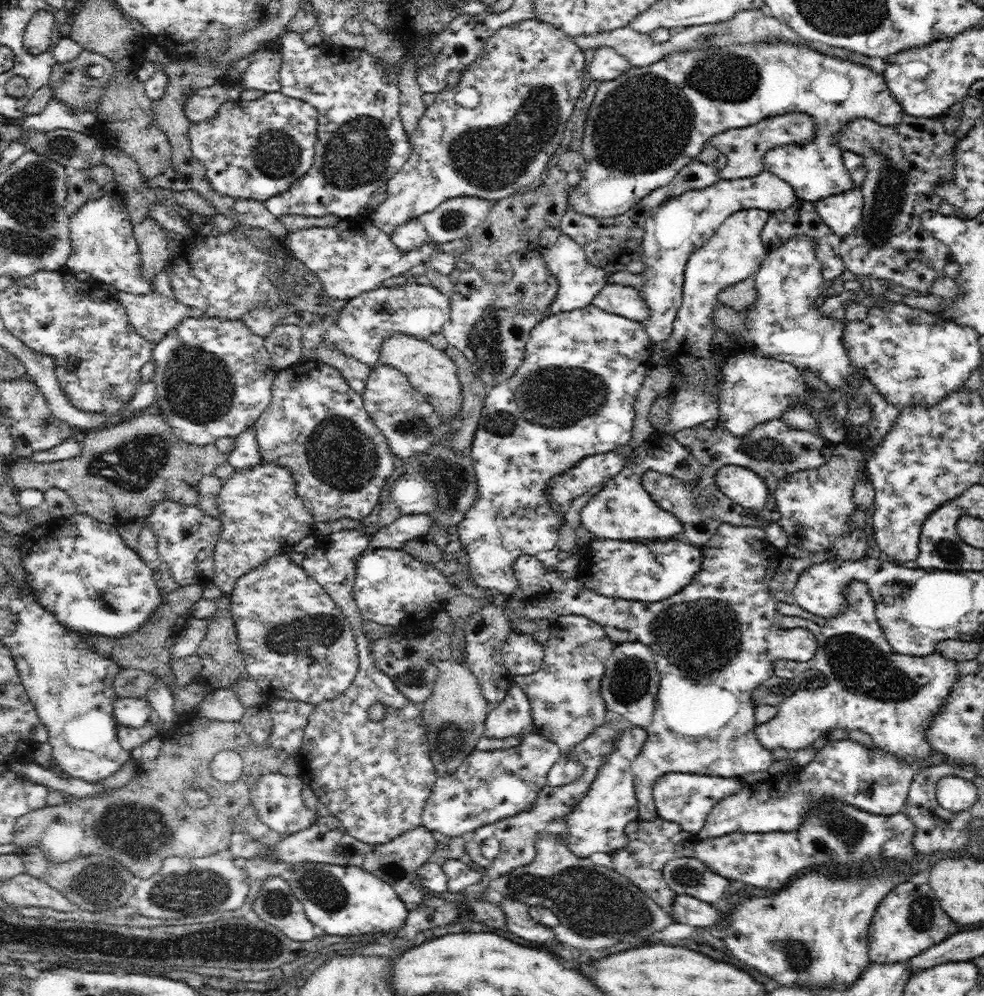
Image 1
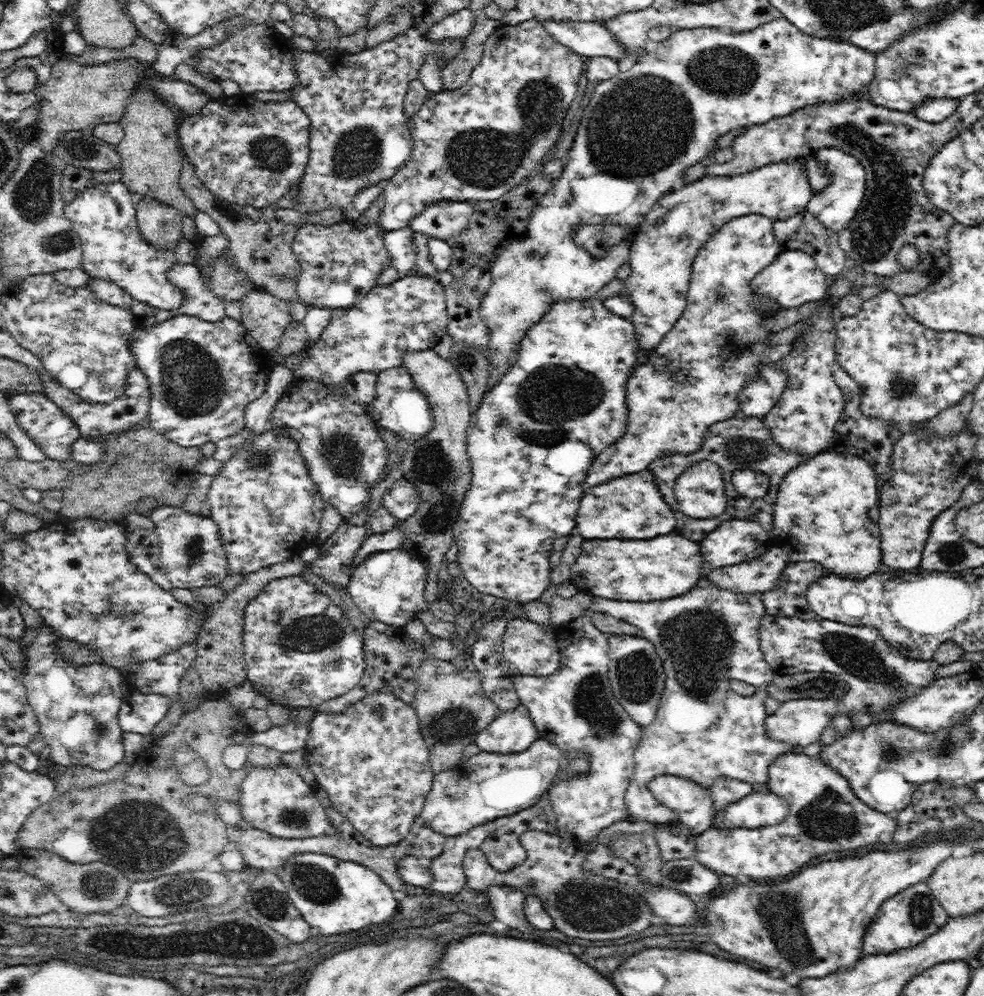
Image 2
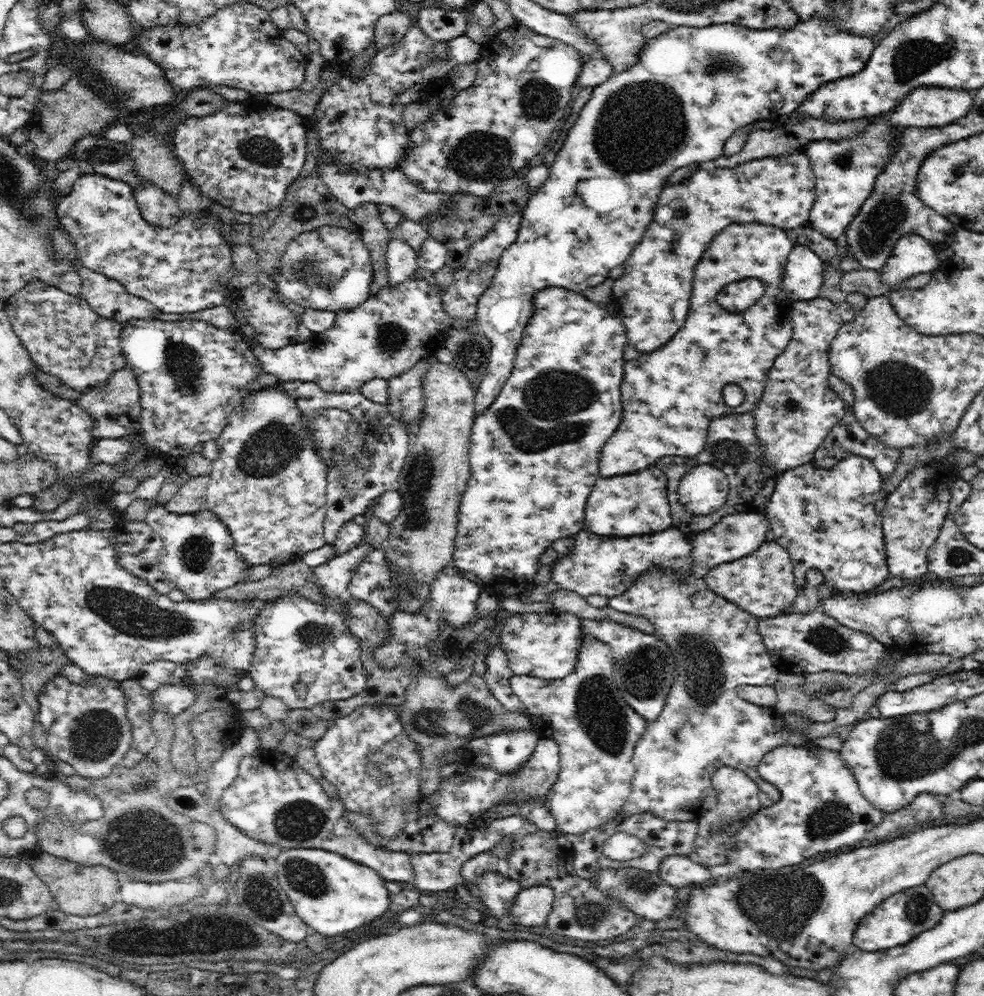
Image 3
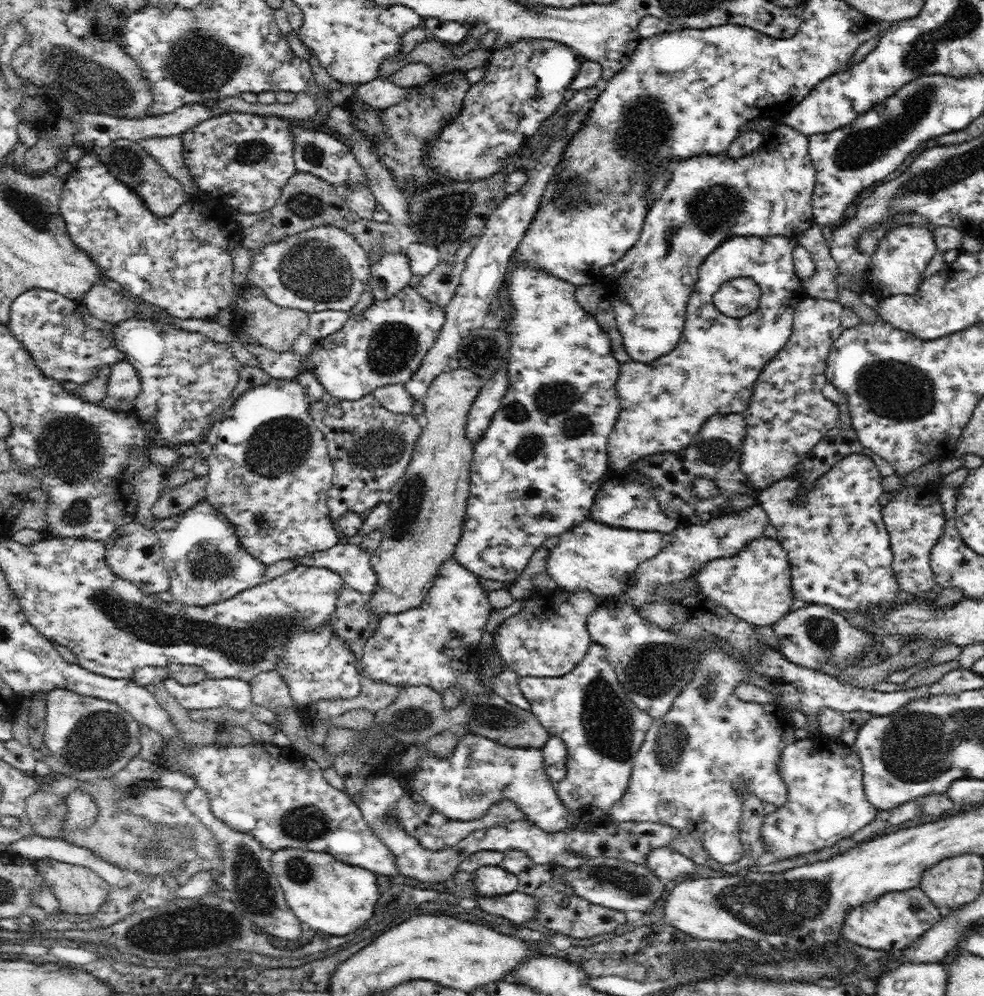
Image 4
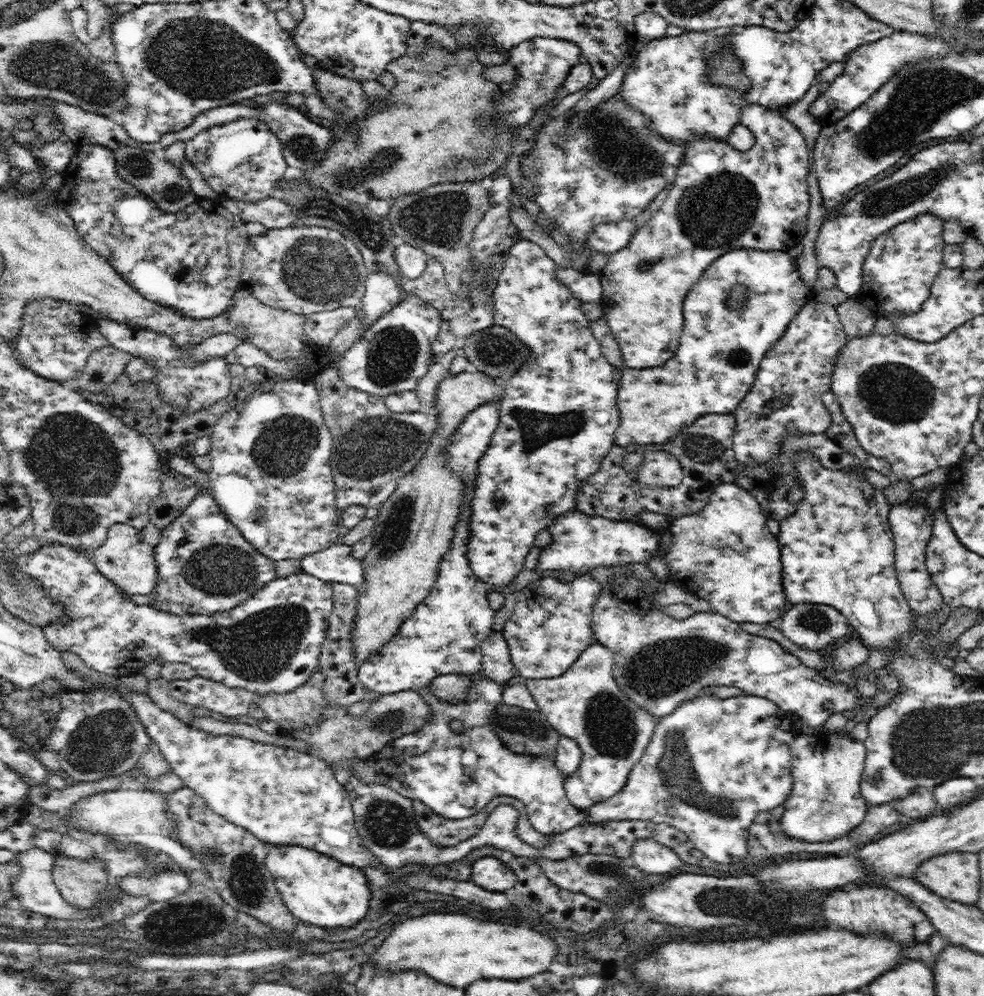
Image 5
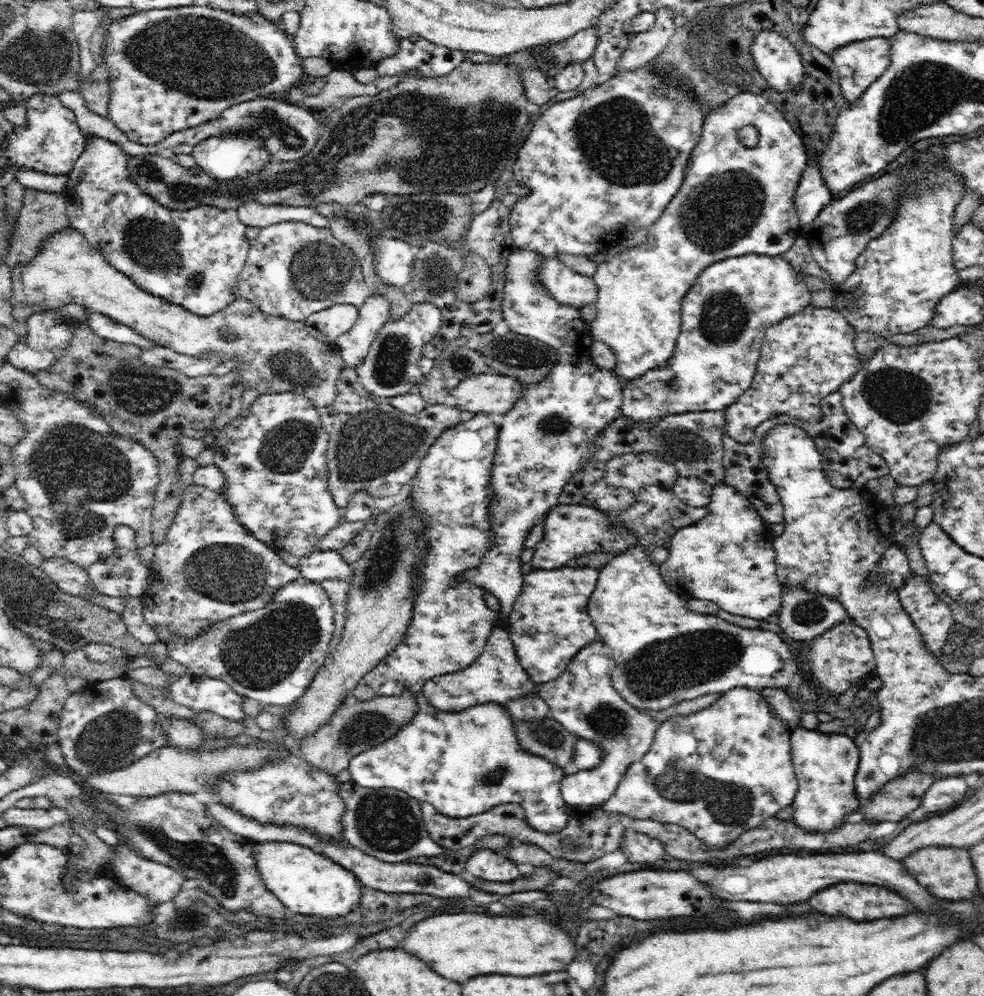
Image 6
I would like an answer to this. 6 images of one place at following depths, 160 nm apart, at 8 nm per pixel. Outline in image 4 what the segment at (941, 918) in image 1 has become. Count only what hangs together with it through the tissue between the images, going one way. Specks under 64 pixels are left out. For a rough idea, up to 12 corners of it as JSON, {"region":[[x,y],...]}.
{"region":[[920,887],[850,910],[842,934],[860,946],[908,948],[943,911]]}

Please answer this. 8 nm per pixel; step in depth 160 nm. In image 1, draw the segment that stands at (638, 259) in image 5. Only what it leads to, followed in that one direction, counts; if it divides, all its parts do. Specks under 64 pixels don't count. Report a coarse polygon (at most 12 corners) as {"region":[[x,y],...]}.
{"region":[[770,171],[668,197],[644,218],[639,295],[653,343],[682,304],[684,268],[731,214],[786,210]]}

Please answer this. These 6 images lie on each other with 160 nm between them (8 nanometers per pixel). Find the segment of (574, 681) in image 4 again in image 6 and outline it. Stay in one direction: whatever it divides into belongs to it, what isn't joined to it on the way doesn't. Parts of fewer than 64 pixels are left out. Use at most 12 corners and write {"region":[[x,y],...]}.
{"region":[[596,640],[536,687],[572,734],[602,747],[569,771],[571,809],[604,804],[659,726],[626,702]]}

